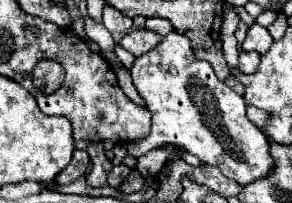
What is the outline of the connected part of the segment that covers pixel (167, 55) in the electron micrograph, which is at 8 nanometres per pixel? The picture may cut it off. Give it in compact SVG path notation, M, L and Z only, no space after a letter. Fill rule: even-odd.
M175 32L167 34L157 48L135 58L131 78L151 112L151 132L149 136L127 144L129 155L139 158L163 144L175 144L197 156L201 162L219 166L227 178L241 186L267 176L273 158L265 132L249 122L243 96L215 78L209 62L195 58L189 38Z

